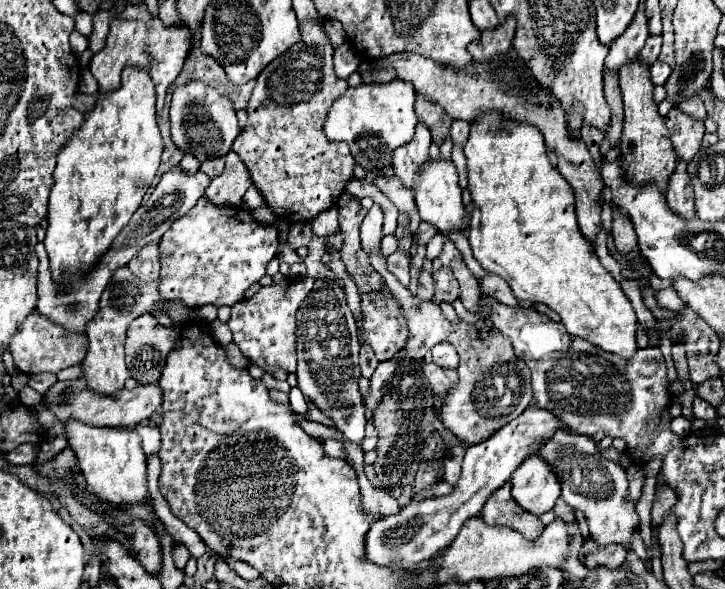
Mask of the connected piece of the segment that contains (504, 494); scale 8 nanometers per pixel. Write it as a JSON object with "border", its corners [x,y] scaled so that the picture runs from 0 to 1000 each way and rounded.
{"border":[[[695,822],[687,829],[668,856],[665,862],[665,883],[679,893],[698,893],[706,900],[717,900],[720,910],[731,910],[728,917],[739,917],[745,910],[742,900],[748,900],[748,886],[742,876],[726,869],[717,862],[709,846],[703,842],[703,822]]]}

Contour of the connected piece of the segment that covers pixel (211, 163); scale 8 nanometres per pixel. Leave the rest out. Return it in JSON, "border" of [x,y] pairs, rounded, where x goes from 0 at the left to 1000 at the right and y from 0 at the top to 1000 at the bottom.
{"border":[[[309,268],[287,272],[287,275],[281,275],[281,278],[279,278],[279,285],[276,285],[276,289],[281,289],[290,302],[298,302],[298,299],[303,299],[303,295],[306,295],[306,289],[309,289]]]}

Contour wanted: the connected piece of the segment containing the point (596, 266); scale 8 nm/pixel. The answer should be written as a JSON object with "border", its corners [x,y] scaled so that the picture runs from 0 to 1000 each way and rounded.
{"border":[[[662,197],[662,204],[657,204],[657,211],[648,211],[648,231],[646,241],[640,244],[640,265],[643,265],[643,292],[646,292],[646,323],[651,333],[651,360],[648,360],[648,394],[646,394],[646,407],[648,407],[648,421],[654,428],[654,438],[665,448],[668,458],[690,465],[706,489],[706,496],[714,503],[714,509],[731,509],[731,513],[748,513],[753,520],[759,520],[764,530],[772,533],[775,550],[781,553],[781,560],[789,570],[806,574],[811,581],[817,581],[819,587],[852,601],[858,608],[874,604],[874,598],[880,594],[877,584],[877,533],[866,513],[866,506],[861,503],[855,482],[841,469],[841,462],[828,448],[819,418],[814,414],[814,407],[808,407],[797,387],[794,377],[794,363],[792,363],[792,326],[786,319],[786,312],[772,299],[772,292],[759,278],[756,261],[753,261],[753,244],[750,234],[745,231],[742,217],[734,217],[734,211],[717,211],[712,204],[706,204],[706,211],[684,211],[684,197]]]}

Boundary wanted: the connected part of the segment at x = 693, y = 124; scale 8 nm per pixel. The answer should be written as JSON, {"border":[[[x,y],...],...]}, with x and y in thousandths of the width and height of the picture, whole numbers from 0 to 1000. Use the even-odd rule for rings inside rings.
{"border":[[[927,183],[919,197],[919,214],[924,221],[924,234],[932,261],[952,275],[957,261],[966,255],[966,241],[971,231],[971,204],[954,200],[943,194],[938,183]]]}

